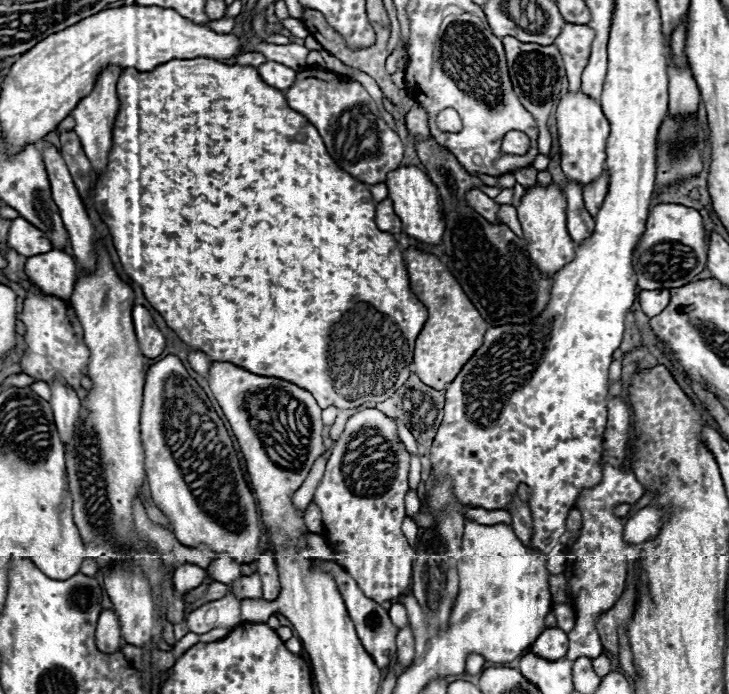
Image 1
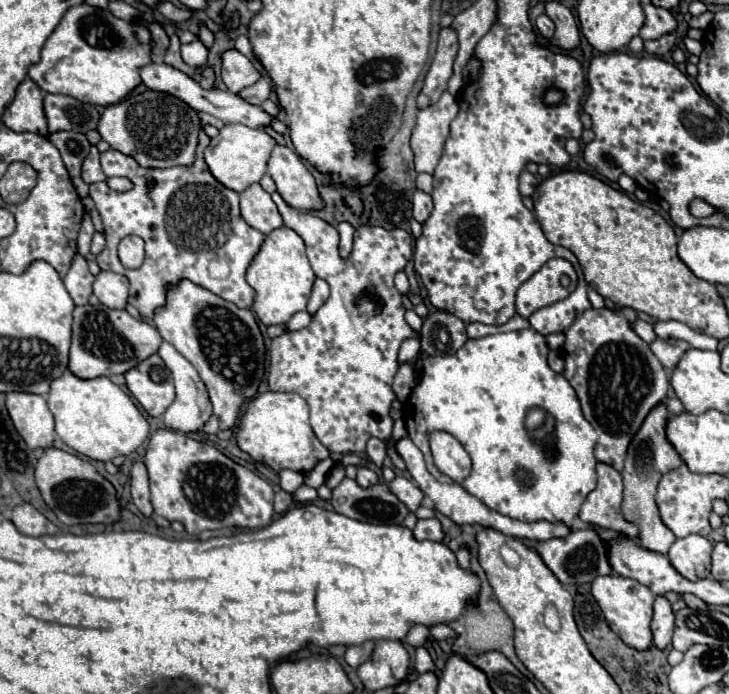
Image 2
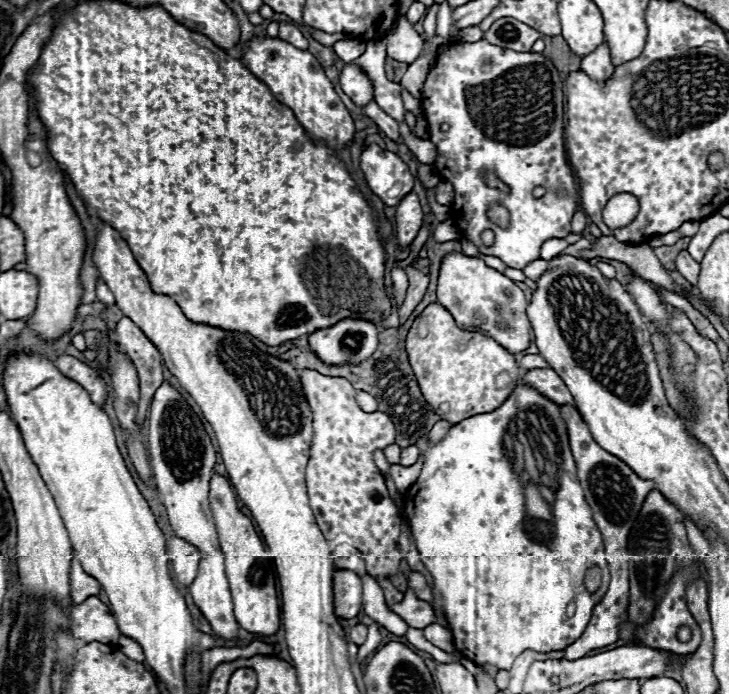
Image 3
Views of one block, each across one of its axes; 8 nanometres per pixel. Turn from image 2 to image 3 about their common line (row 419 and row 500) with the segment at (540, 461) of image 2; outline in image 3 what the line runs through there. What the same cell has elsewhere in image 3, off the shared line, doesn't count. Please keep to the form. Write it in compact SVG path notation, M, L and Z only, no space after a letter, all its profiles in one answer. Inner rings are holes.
M520 384L500 408L454 424L446 438L434 446L428 446L428 438L420 438L418 448L426 454L426 460L416 484L404 492L404 514L416 540L420 560L434 580L432 606L444 616L446 626L454 636L456 650L476 664L494 664L498 670L508 670L524 650L550 652L564 650L572 644L584 632L596 602L606 594L610 574L602 536L576 478L566 424L560 418L558 404L546 400L534 388ZM526 432L544 432L558 438L560 464L552 520L540 520L526 514L524 488L514 472L514 462L506 454L506 446L516 440L518 434ZM590 566L598 566L602 574L602 584L596 592L588 592L584 586L584 574Z

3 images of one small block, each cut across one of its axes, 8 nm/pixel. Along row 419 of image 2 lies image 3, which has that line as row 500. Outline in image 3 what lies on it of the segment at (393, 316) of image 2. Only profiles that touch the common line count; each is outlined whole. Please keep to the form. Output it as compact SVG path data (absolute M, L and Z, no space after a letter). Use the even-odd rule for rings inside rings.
M302 370L300 384L312 408L314 438L306 466L306 484L316 524L326 540L348 536L364 556L366 572L376 582L398 572L402 552L398 548L400 516L388 496L384 476L374 464L374 452L396 442L396 430L388 414L364 412L356 402L356 388L344 378L322 376L316 370Z

